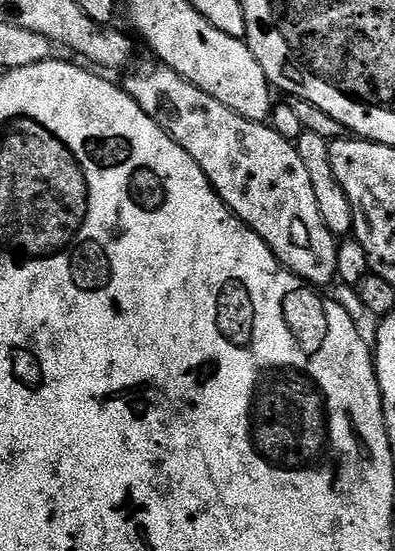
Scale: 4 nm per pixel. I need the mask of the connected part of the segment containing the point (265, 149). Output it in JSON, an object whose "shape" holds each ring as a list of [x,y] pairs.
{"shape":[[[158,64],[156,68],[157,69],[151,70],[150,73],[141,73],[138,77],[129,77],[126,81],[123,81],[125,93],[131,95],[131,99],[135,99],[135,103],[139,103],[139,107],[143,107],[143,111],[147,116],[149,116],[175,144],[183,147],[183,151],[187,151],[187,155],[191,155],[191,159],[195,159],[195,163],[199,163],[203,175],[207,175],[211,187],[221,196],[225,206],[228,207],[243,224],[251,227],[251,231],[255,231],[255,235],[259,235],[259,239],[263,239],[263,243],[267,243],[267,247],[271,247],[271,251],[277,256],[281,265],[290,269],[296,277],[301,278],[302,281],[308,283],[310,286],[321,287],[317,285],[334,284],[334,282],[337,281],[337,246],[339,241],[327,227],[327,223],[323,223],[323,215],[319,215],[319,203],[315,199],[315,190],[311,188],[311,178],[307,175],[303,159],[299,159],[299,151],[297,150],[296,144],[287,139],[283,139],[283,135],[279,135],[279,131],[275,131],[272,124],[243,119],[243,115],[231,111],[231,107],[223,107],[223,103],[219,103],[219,99],[211,99],[211,95],[207,95],[202,89],[195,87],[187,79],[183,79],[183,75],[179,75],[175,70],[169,69],[162,64]]]}

